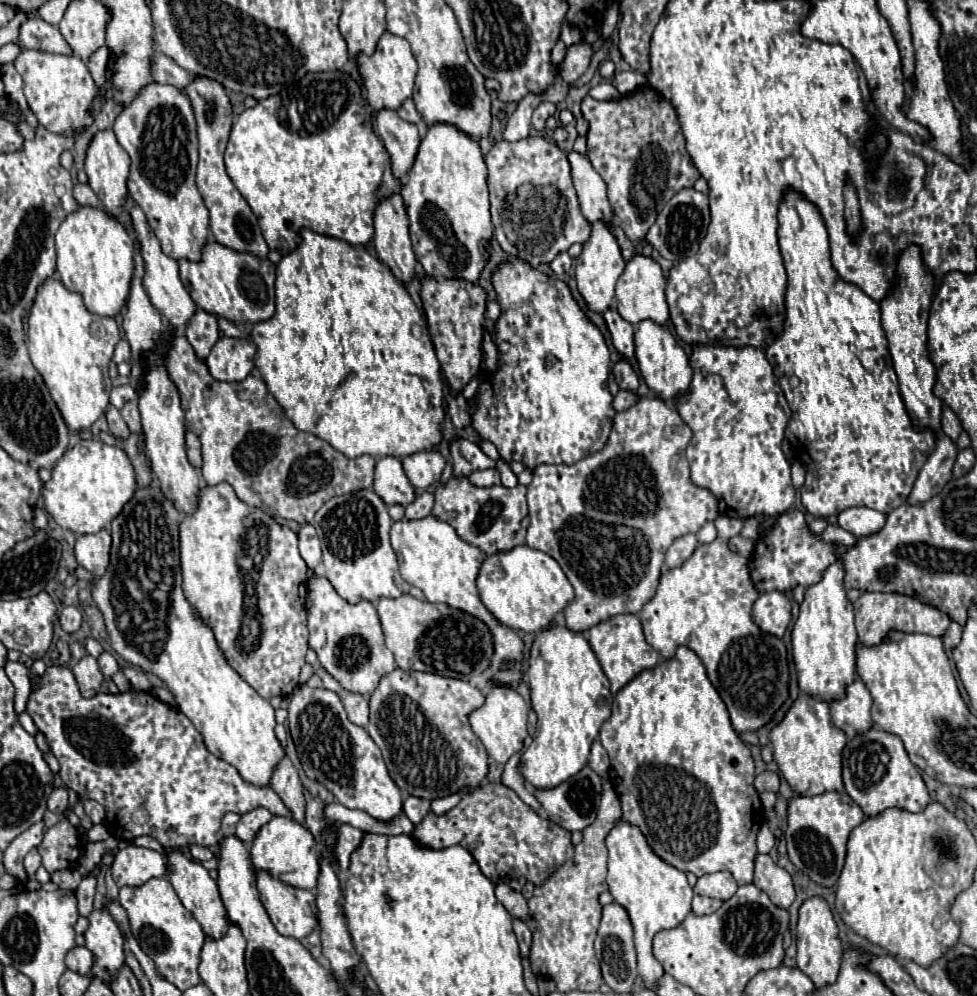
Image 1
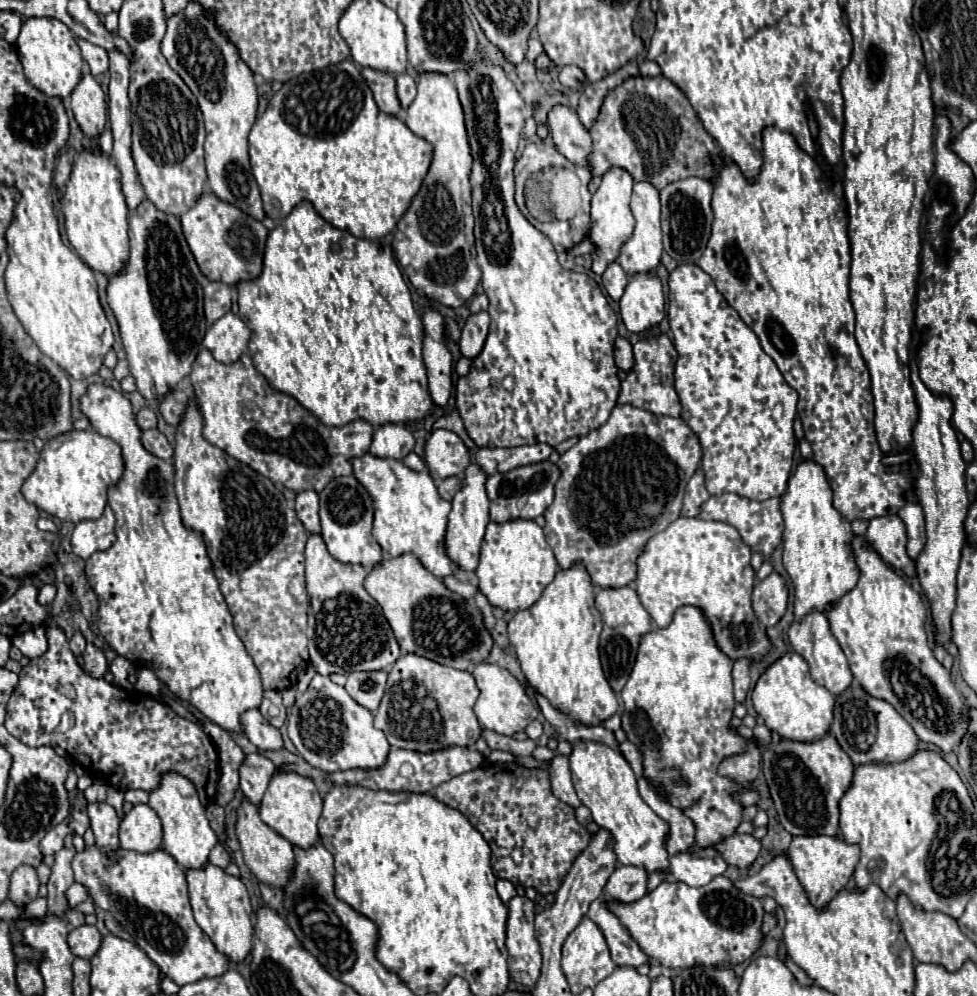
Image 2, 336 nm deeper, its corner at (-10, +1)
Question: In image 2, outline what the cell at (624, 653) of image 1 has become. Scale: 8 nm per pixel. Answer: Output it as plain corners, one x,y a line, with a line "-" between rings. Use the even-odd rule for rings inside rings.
631,585
621,587
621,589
601,589
595,597
595,607
601,613
601,621
603,621
601,643
599,643
601,665
603,665
603,671
605,671
609,685
613,687
615,693
619,693
625,687
629,673
633,669
633,661
637,657
637,645
641,643
641,637
645,633
653,631
651,617
643,609
643,605
637,597
637,591

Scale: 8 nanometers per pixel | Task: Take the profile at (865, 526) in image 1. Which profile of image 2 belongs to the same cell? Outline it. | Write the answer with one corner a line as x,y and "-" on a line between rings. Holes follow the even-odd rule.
897,515
873,517
869,521
865,539
883,557
883,561
891,563
893,567
905,569
907,575
915,573
915,565
905,553
905,543
907,543
905,525

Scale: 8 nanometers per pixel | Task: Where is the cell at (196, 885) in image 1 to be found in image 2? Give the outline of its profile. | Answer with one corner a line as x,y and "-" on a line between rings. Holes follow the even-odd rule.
165,773
161,787
151,791
147,805
159,815
163,823
163,849
175,857
183,869
203,869
207,865
209,851
217,843
217,835
205,817
205,809
199,803
193,783
177,773

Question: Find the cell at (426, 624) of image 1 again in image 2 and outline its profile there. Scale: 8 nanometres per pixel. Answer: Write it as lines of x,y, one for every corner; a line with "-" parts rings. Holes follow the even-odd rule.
411,553
393,557
375,567
365,581
365,589
381,605
383,615
405,653
421,655
445,667
465,671
487,661
493,637
483,623
481,611
475,603
449,591
445,583
433,577

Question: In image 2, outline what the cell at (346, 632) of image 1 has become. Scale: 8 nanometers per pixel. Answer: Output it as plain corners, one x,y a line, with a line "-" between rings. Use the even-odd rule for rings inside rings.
309,535
305,559
307,591
311,597
307,637
315,671
319,675
345,675
355,671
389,669
401,657
401,649
379,603
363,587
367,571
361,565
347,565
333,559
319,535

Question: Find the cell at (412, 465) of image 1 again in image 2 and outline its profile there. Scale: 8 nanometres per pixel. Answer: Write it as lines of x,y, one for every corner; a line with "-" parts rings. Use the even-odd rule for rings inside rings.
435,429
425,443
425,465
433,479
445,479
463,473
471,461
471,451
449,429

